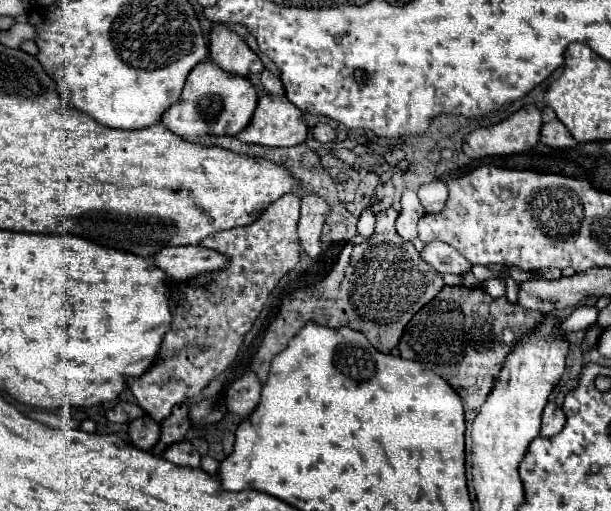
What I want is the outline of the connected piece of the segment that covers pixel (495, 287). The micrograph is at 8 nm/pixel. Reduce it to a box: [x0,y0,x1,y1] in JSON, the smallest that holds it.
[484,278,506,298]

